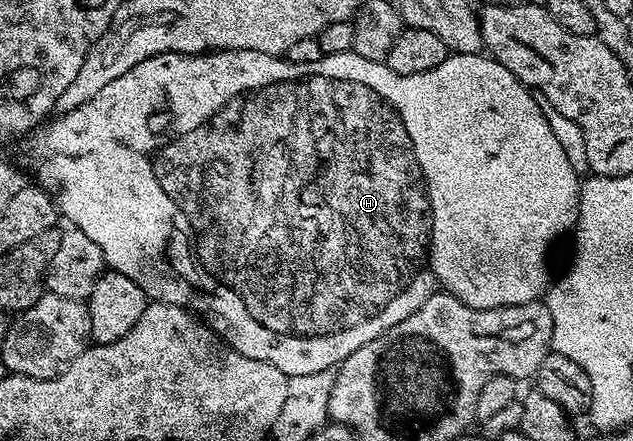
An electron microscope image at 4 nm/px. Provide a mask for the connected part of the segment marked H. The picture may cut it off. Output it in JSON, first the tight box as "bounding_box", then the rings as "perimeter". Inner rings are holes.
{"bounding_box":[28,50,581,378],"perimeter":[[[218,50],[207,54],[159,54],[150,56],[150,60],[142,60],[142,64],[134,64],[130,72],[122,72],[118,80],[110,80],[102,92],[95,94],[86,104],[78,104],[78,108],[65,110],[57,113],[47,125],[41,124],[31,131],[28,142],[28,162],[36,173],[35,181],[45,190],[54,192],[57,211],[69,218],[71,225],[77,230],[86,232],[98,248],[102,248],[102,256],[105,263],[119,274],[130,276],[144,289],[149,299],[169,302],[175,306],[181,306],[183,310],[190,310],[207,322],[208,327],[214,333],[223,338],[228,345],[233,346],[242,356],[250,356],[250,360],[262,360],[266,364],[274,364],[283,374],[289,378],[294,376],[310,376],[310,372],[322,372],[339,367],[362,344],[370,344],[374,336],[394,328],[410,312],[422,308],[422,304],[428,299],[430,287],[428,287],[428,262],[432,265],[432,274],[441,282],[447,293],[453,294],[458,300],[462,300],[471,310],[489,310],[490,308],[502,308],[503,306],[521,306],[527,302],[537,301],[547,291],[550,285],[548,278],[548,249],[552,241],[559,234],[564,234],[573,229],[576,217],[580,214],[580,183],[581,175],[570,166],[565,152],[558,144],[554,131],[550,128],[550,120],[545,107],[538,101],[537,95],[533,93],[524,83],[519,82],[514,72],[507,70],[502,64],[498,64],[495,58],[487,53],[479,54],[453,54],[449,53],[438,68],[430,68],[430,72],[418,72],[418,76],[398,76],[384,62],[366,60],[354,52],[346,54],[326,54],[319,58],[314,64],[294,64],[287,57],[274,54],[263,54],[253,50]],[[428,202],[432,205],[432,247],[428,250]]]}

